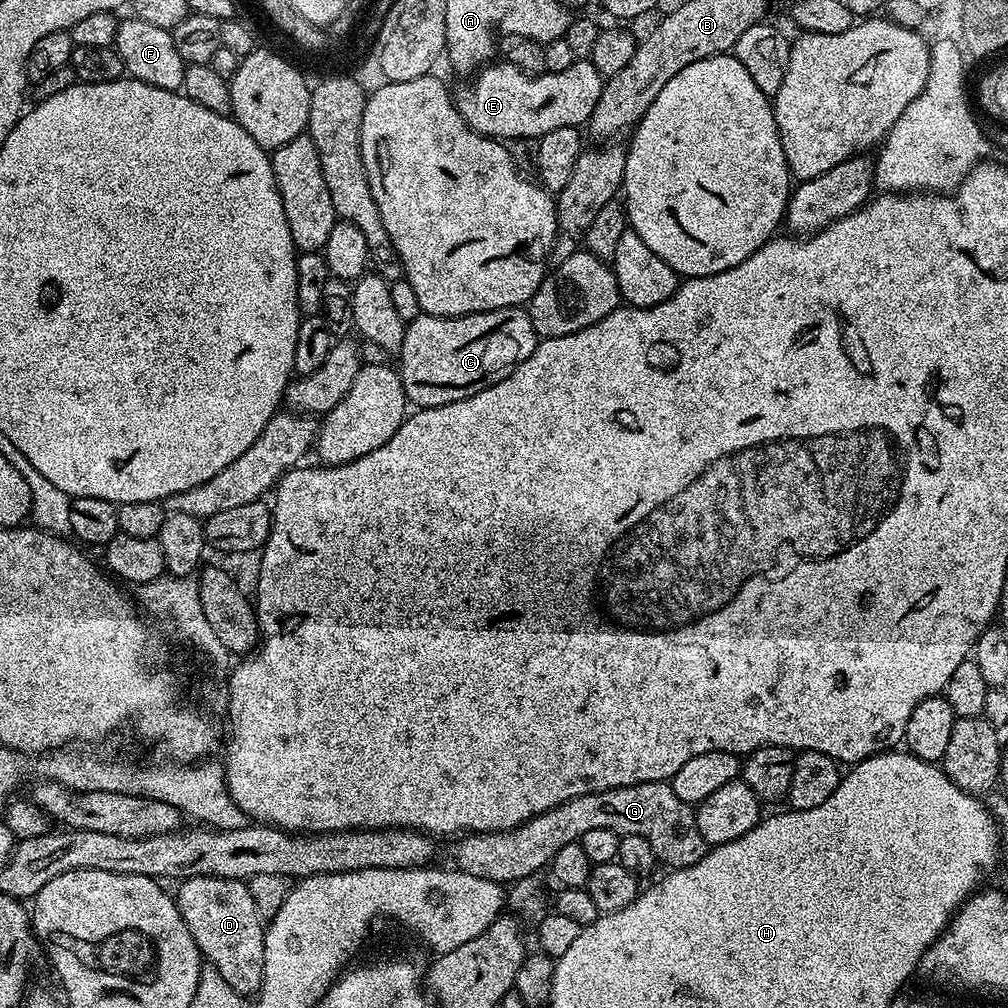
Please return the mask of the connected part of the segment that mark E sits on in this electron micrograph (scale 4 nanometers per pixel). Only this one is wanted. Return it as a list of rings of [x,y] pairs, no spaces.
[[[576,58],[566,70],[557,73],[547,70],[539,74],[524,72],[517,64],[507,62],[489,63],[475,73],[472,88],[464,88],[455,97],[456,108],[462,118],[476,132],[493,137],[501,142],[517,140],[518,138],[539,138],[550,134],[550,130],[563,128],[580,128],[587,125],[594,114],[594,106],[598,106],[598,98],[602,98],[606,77],[599,73],[588,58]]]

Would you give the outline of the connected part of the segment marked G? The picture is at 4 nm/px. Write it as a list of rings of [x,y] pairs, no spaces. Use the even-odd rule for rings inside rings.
[[[655,780],[601,792],[587,792],[530,818],[525,824],[505,828],[502,832],[461,835],[455,841],[454,864],[459,871],[508,886],[527,876],[537,875],[541,871],[539,868],[547,869],[554,854],[558,854],[562,846],[577,843],[586,830],[614,830],[621,837],[638,834],[638,838],[646,838],[646,842],[650,842],[650,850],[654,850],[657,861],[661,865],[669,864],[667,867],[672,870],[697,864],[706,851],[693,805],[682,802],[682,798],[674,794],[671,783]]]

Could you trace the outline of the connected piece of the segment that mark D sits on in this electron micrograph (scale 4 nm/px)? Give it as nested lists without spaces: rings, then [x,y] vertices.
[[[189,876],[179,881],[174,899],[201,957],[240,996],[255,997],[264,981],[265,921],[243,880]]]

